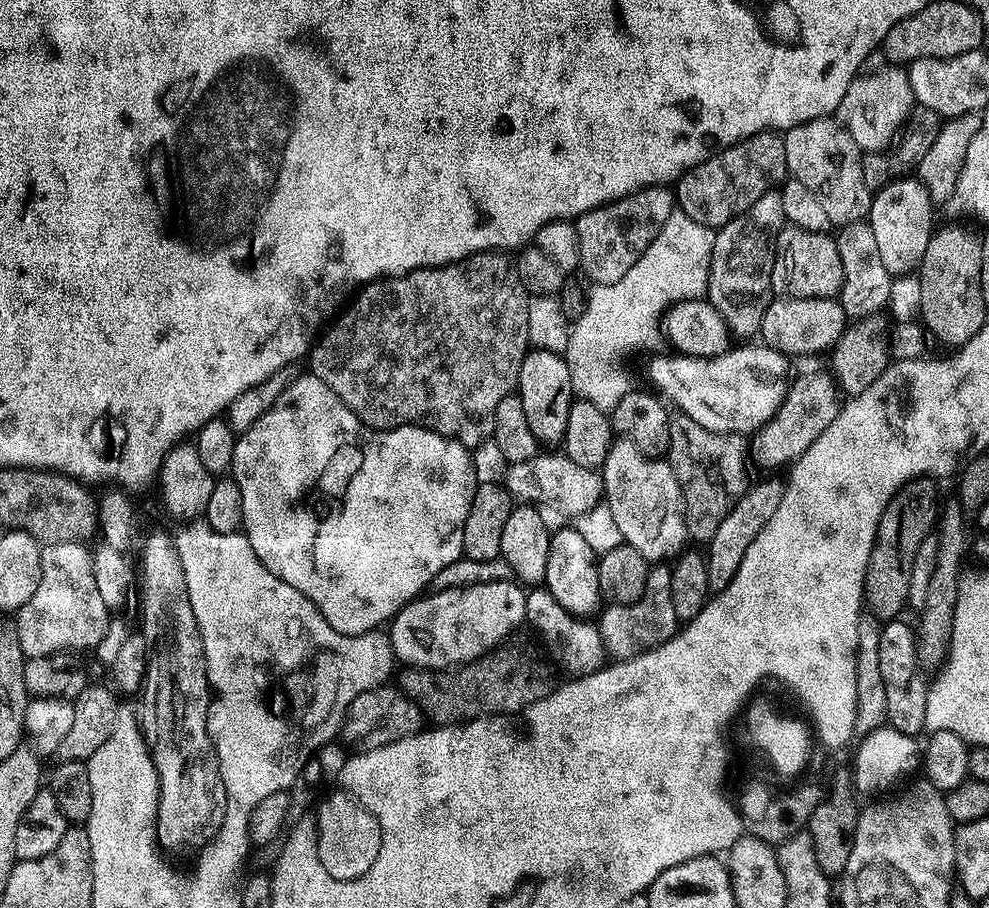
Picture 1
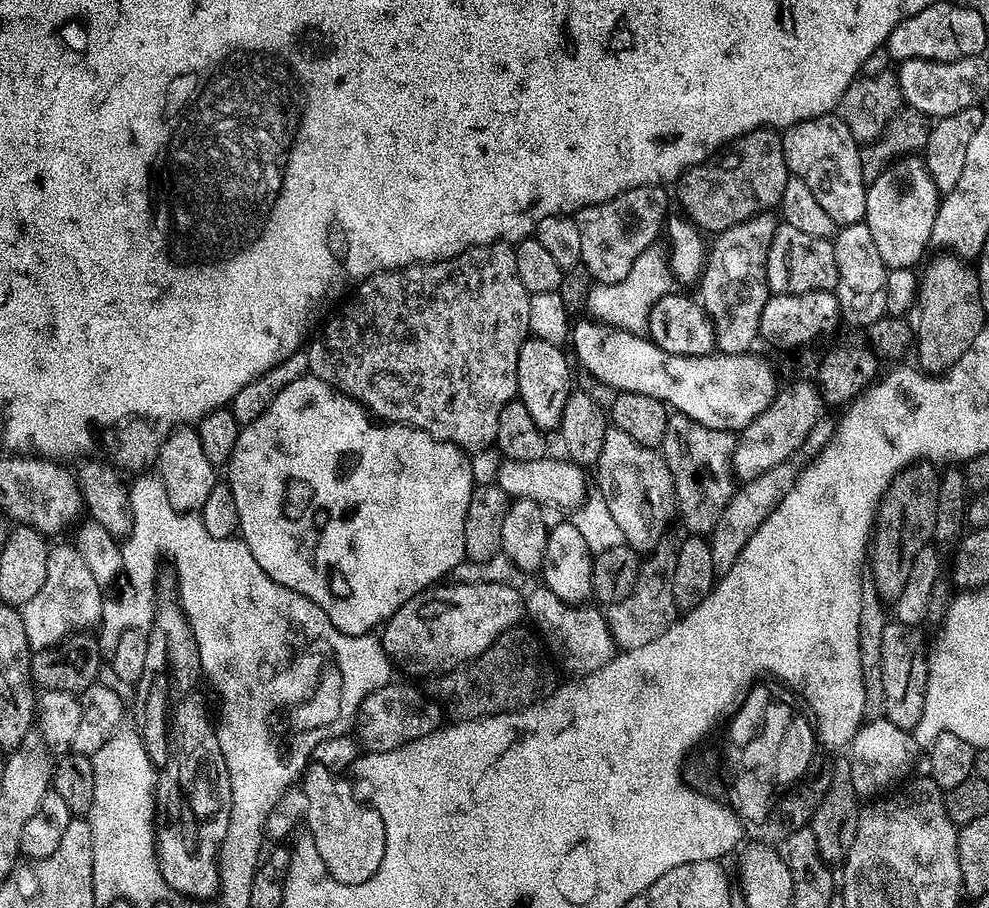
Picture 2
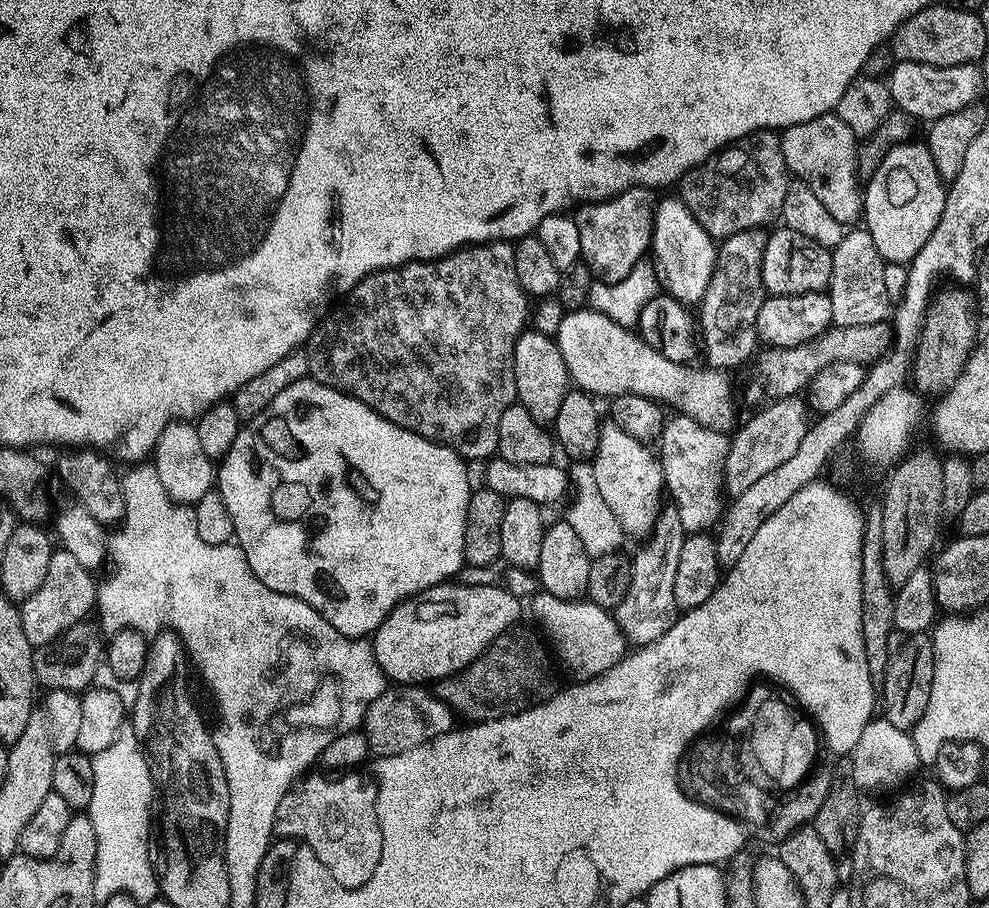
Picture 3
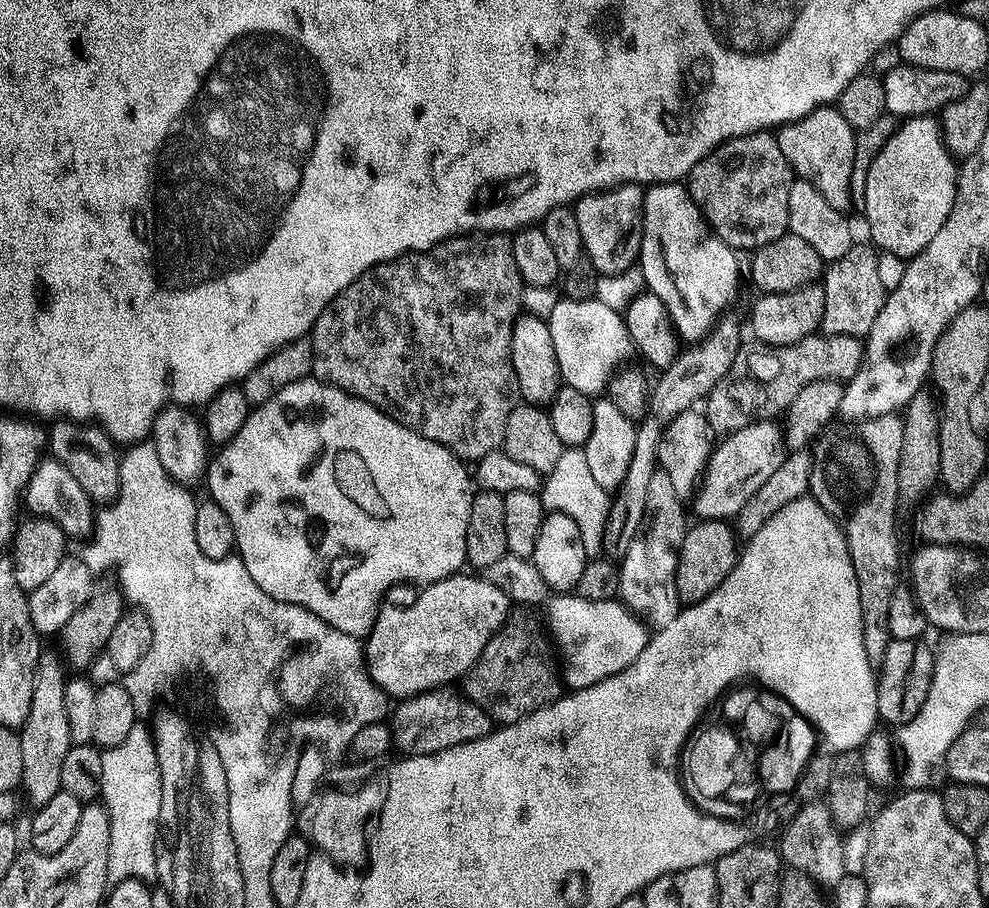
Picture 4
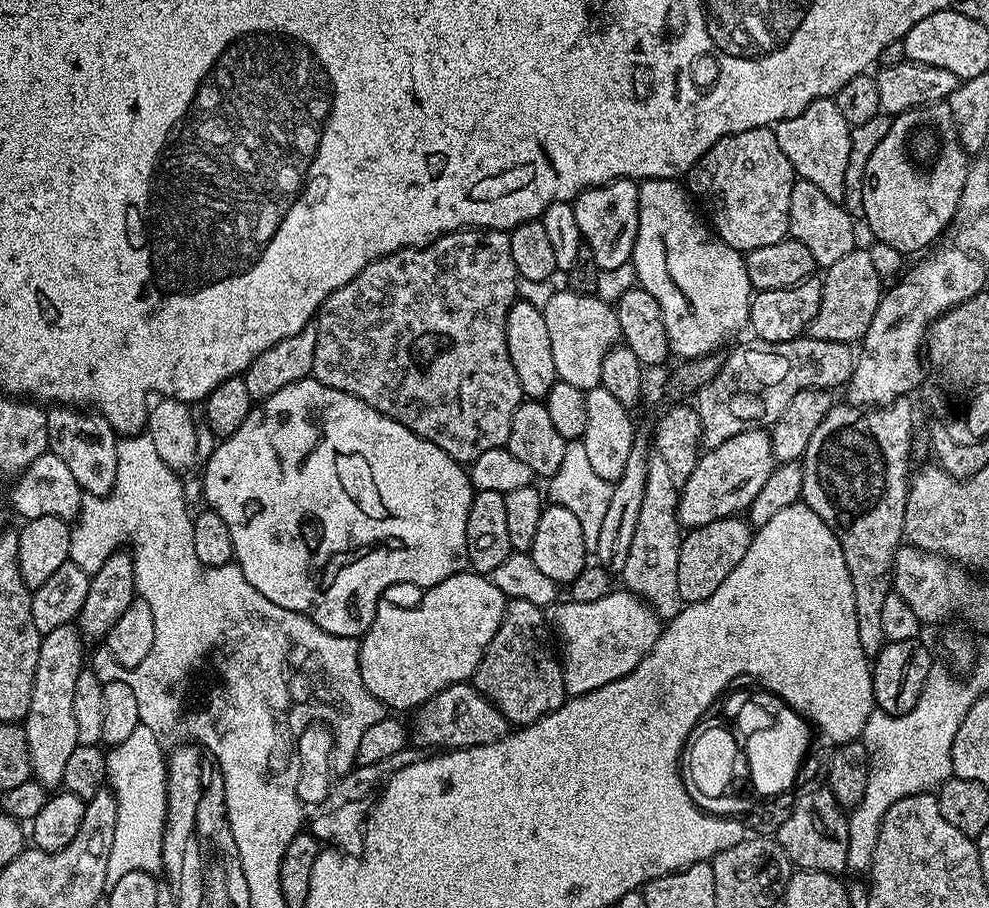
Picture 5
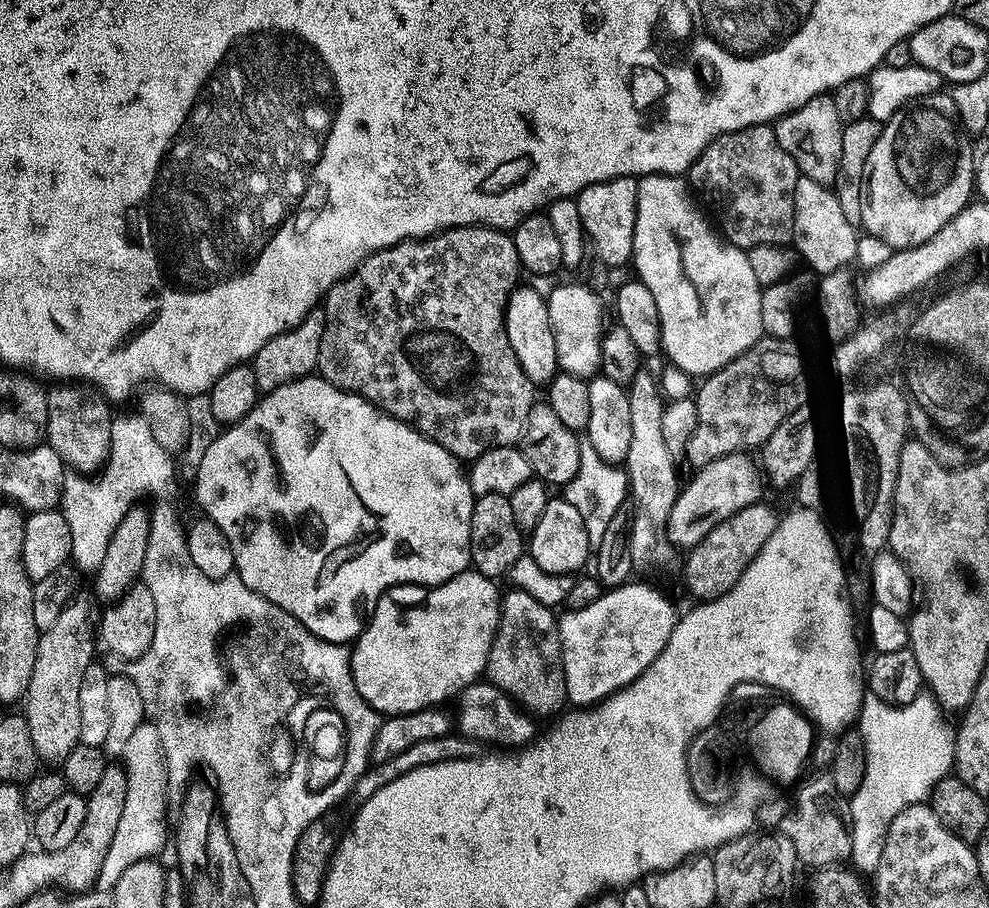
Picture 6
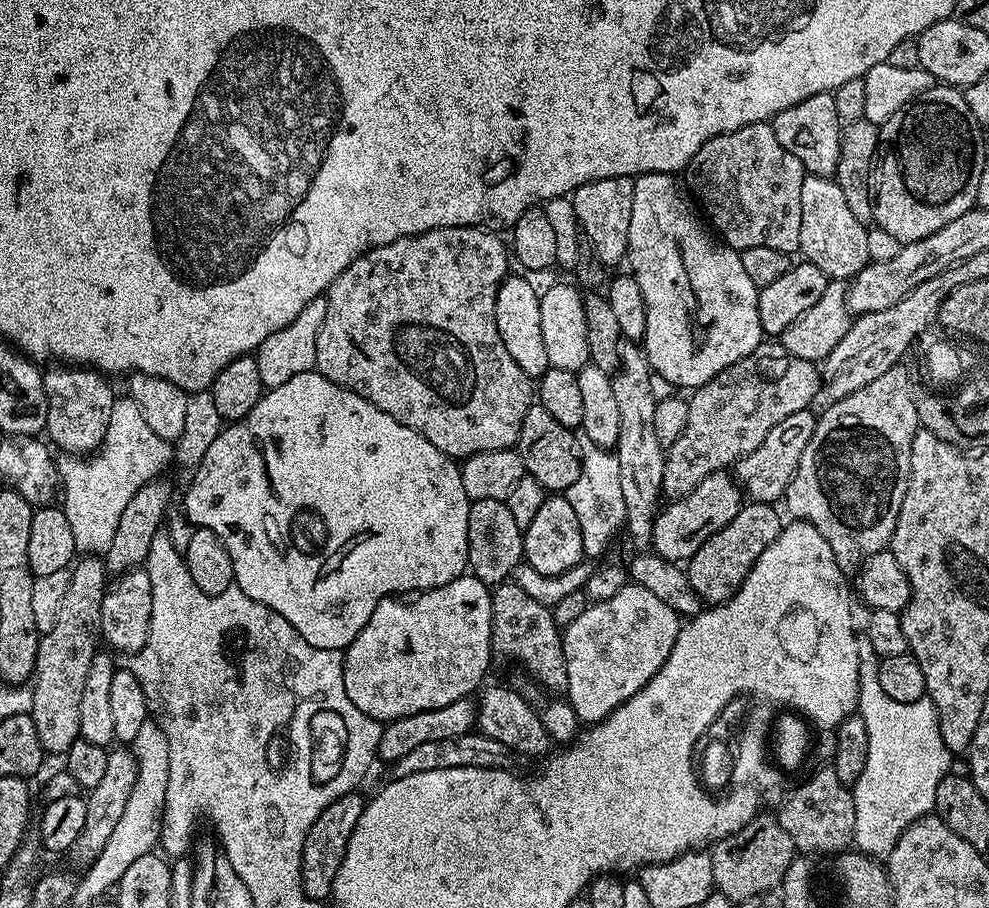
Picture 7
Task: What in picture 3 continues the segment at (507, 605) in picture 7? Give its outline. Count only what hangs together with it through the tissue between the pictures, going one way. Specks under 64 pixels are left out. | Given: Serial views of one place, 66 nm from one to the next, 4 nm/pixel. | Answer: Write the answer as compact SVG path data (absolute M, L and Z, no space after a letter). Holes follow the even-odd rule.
M520 627L503 632L469 668L439 681L435 685L434 695L453 713L459 717L465 716L468 722L513 716L516 712L549 700L558 688L556 676L552 673L553 657L539 635L536 637L530 629Z

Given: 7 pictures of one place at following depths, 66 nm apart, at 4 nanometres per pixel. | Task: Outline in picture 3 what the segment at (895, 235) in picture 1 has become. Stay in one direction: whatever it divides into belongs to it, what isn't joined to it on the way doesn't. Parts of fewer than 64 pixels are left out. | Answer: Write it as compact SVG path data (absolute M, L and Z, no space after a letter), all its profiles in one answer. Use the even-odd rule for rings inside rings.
M905 142L894 146L863 189L863 227L868 229L878 254L889 264L907 265L926 246L942 218L948 197L946 182L930 158L927 143Z

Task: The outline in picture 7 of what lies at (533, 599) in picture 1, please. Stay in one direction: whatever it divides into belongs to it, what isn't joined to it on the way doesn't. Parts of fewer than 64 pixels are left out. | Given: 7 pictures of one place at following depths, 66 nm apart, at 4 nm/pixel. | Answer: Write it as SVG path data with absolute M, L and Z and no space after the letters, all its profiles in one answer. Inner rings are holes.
M635 582L625 584L622 590L618 590L618 594L614 594L605 600L597 600L589 603L584 609L584 612L578 614L570 624L563 629L562 639L564 641L564 657L566 658L566 678L568 679L568 687L566 689L566 700L571 704L573 710L577 714L580 722L595 722L597 720L604 720L609 712L621 704L623 700L629 700L638 690L642 690L642 686L646 686L646 682L650 682L650 678L654 678L654 674L666 662L666 658L670 654L670 650L674 646L674 642L678 638L680 629L682 627L682 620L677 612L667 605L662 598L656 598L654 594L644 589L643 586Z

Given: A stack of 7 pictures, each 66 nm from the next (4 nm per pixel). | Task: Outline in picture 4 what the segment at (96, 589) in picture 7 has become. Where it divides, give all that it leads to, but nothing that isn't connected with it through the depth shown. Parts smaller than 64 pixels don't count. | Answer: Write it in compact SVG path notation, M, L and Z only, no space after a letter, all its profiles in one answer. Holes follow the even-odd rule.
M48 658L41 659L36 665L34 678L34 698L30 702L30 714L18 735L22 746L22 762L20 763L20 782L22 792L28 795L33 809L41 808L54 794L62 791L62 758L66 758L68 749L72 747L70 728L66 718L64 702L64 685L66 675L60 670L61 665Z

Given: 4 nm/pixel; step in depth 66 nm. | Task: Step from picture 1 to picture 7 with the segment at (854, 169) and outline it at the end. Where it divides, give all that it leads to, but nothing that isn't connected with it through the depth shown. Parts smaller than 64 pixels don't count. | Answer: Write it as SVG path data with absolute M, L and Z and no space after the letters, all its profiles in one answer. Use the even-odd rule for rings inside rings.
M832 92L814 94L786 110L777 112L770 123L780 145L790 150L790 154L794 154L798 162L802 162L805 173L813 176L835 177L842 125L838 118L838 110L834 110Z

